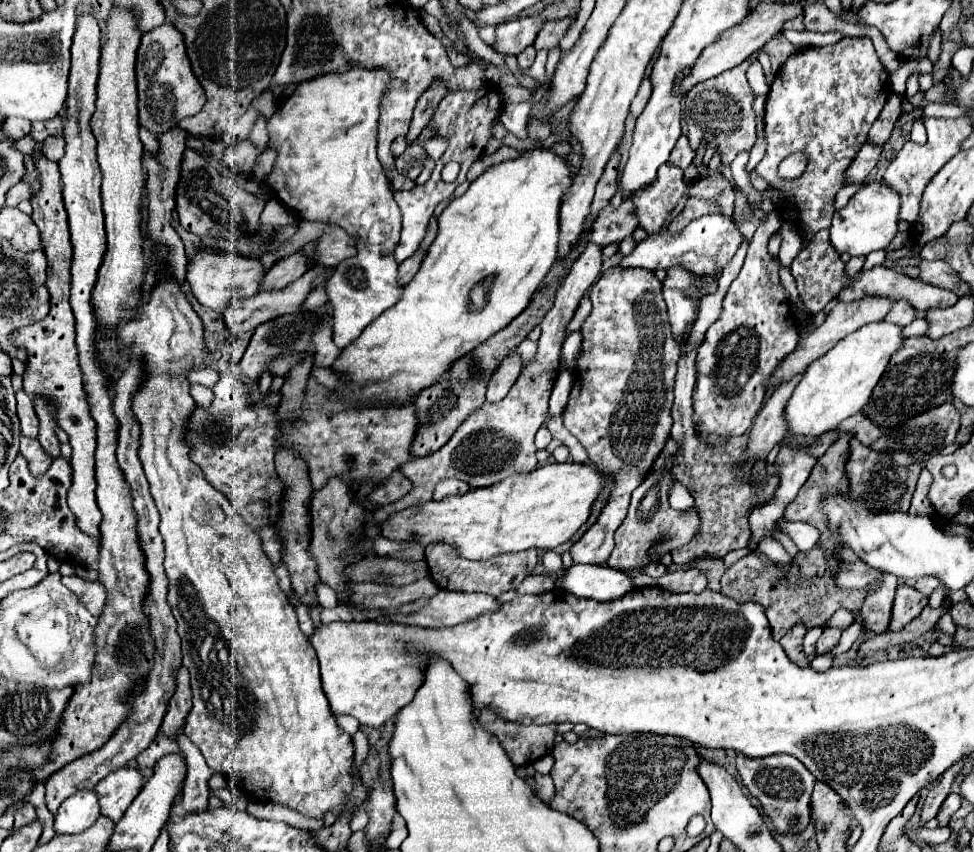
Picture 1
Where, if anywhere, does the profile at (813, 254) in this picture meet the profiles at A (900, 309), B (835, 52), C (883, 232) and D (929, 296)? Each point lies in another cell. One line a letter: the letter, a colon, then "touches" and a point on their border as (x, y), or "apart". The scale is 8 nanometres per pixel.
A: apart
B: touches (814, 236)
C: touches (830, 243)
D: touches (848, 286)

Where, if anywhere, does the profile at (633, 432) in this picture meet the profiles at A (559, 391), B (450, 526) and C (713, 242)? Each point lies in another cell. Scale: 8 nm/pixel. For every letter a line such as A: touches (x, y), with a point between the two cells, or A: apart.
A: touches (569, 393)
B: touches (598, 472)
C: touches (635, 266)

